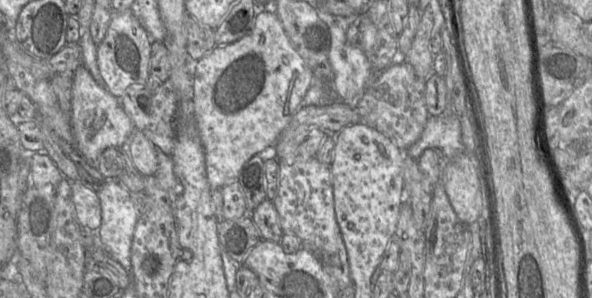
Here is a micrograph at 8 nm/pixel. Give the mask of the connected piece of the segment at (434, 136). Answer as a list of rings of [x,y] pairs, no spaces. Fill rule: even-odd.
[[[456,114],[429,116],[420,138],[404,153],[417,160],[425,149],[435,147],[443,149],[447,160],[465,152],[461,123]]]

